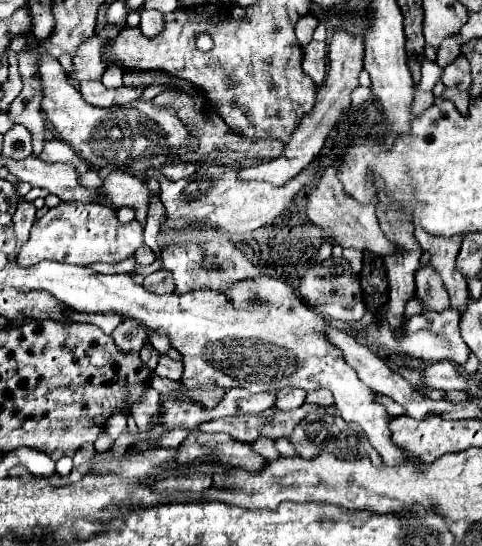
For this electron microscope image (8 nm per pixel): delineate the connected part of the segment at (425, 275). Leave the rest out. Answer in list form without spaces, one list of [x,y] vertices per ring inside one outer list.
[[[421,267],[417,271],[417,297],[423,301],[427,311],[445,311],[449,307],[449,297],[441,289],[441,279],[433,273],[433,267]]]

